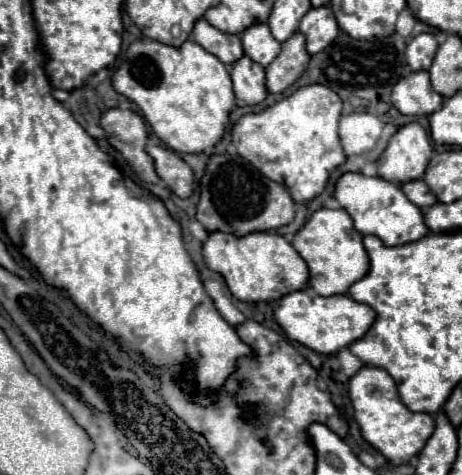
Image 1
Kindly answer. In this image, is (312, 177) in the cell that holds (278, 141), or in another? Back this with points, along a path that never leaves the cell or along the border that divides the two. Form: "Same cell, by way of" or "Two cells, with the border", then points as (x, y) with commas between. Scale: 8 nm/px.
Same cell, by way of (294, 153)

